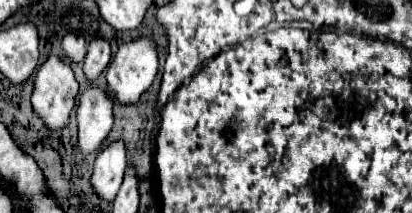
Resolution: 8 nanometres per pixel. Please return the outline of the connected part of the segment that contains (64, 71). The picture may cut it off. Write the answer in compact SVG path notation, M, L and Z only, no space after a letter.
M48 55L34 79L34 113L48 125L48 129L58 131L68 123L76 95L78 81L74 79L70 63L62 61L58 55Z

